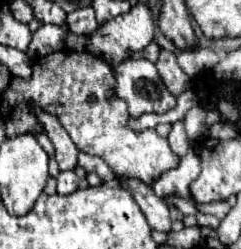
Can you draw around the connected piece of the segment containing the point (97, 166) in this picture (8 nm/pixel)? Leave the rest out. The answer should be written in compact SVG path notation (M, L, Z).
M79 151L79 165L89 171L89 173L97 173L105 183L109 183L111 187L113 185L119 185L119 179L111 173L111 169L107 167L107 163L99 157L93 157L93 155L87 155L83 151Z

